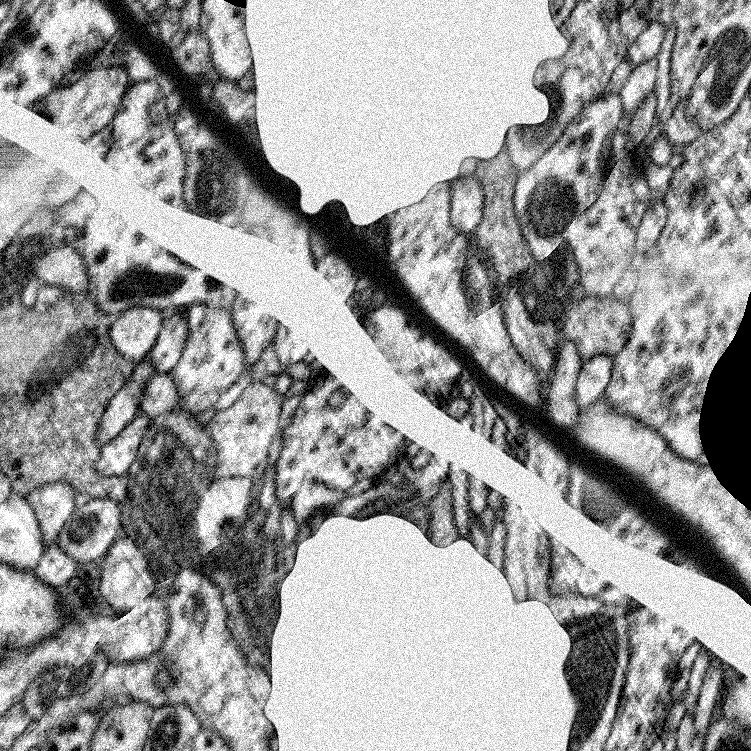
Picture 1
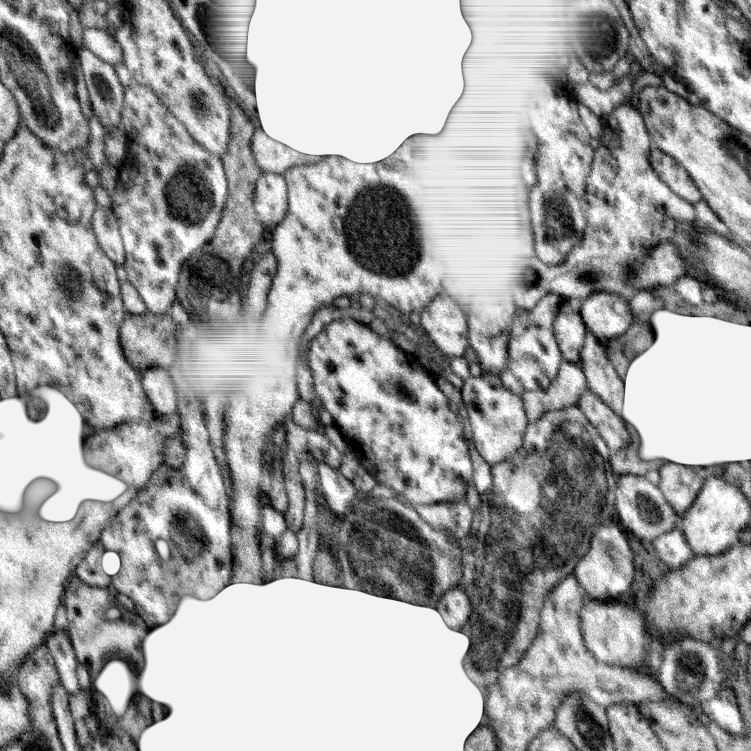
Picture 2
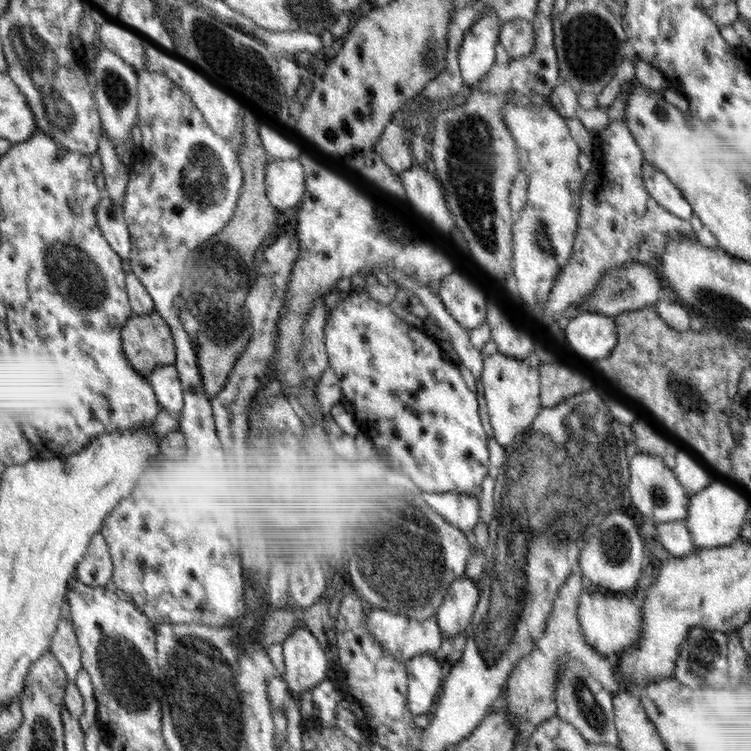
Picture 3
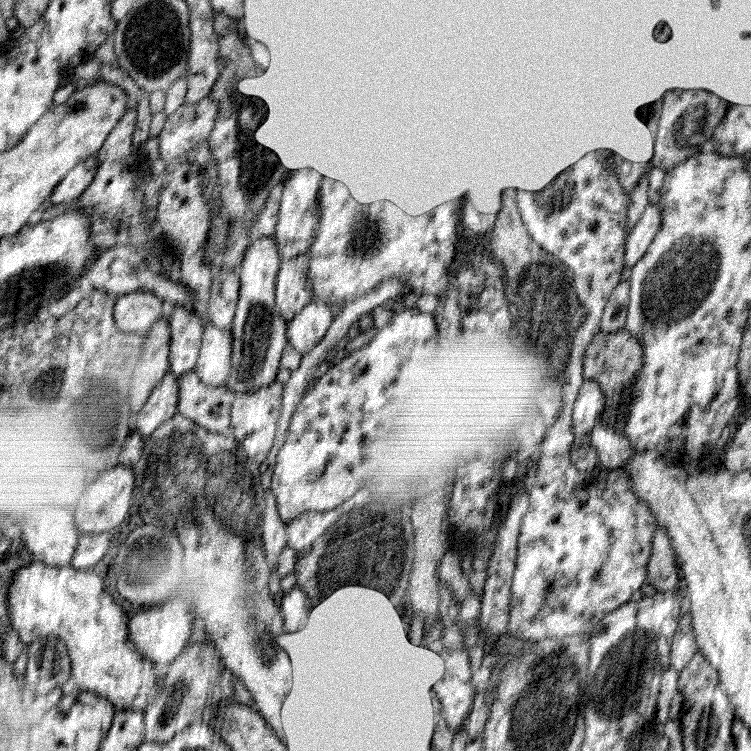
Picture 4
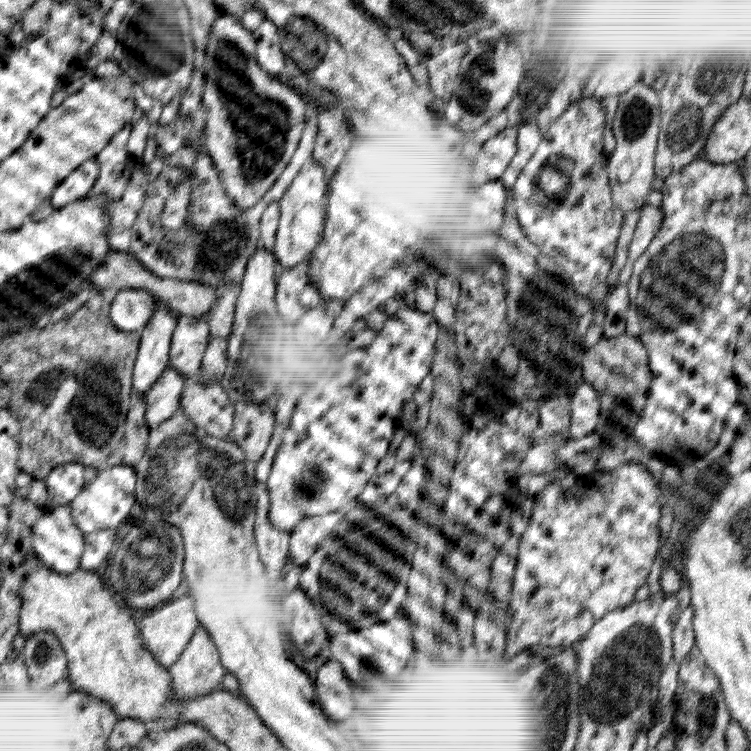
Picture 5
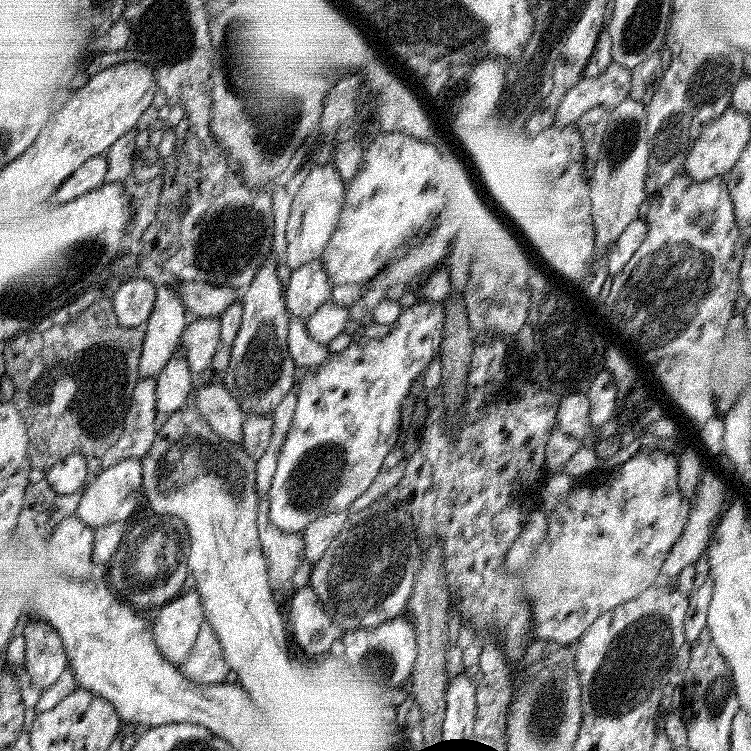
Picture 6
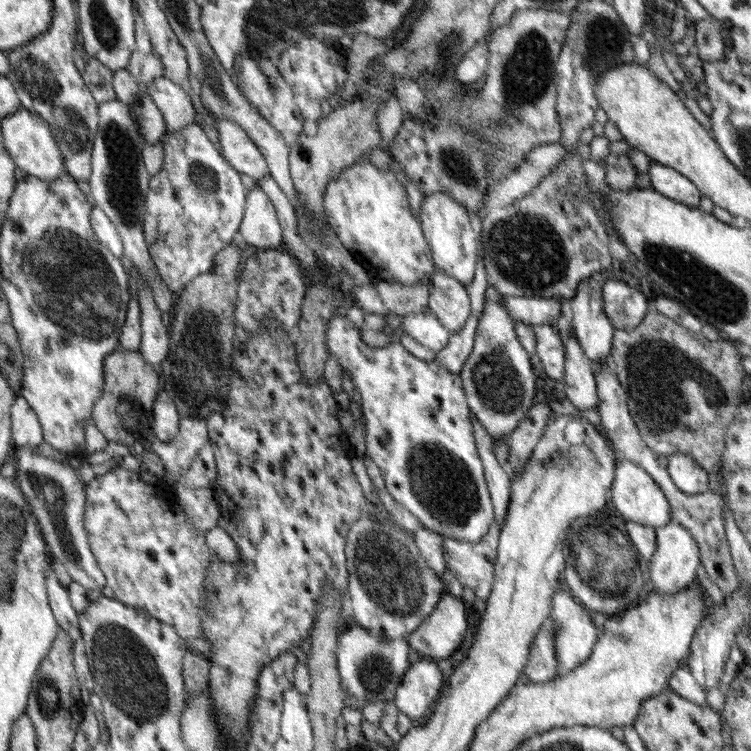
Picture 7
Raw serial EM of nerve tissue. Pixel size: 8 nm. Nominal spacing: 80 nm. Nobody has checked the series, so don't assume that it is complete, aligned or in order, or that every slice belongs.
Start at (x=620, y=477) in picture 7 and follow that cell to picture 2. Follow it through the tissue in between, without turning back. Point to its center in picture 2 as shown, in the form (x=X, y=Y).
(x=642, y=509)

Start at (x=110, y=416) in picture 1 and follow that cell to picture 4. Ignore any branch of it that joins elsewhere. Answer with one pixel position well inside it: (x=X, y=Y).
(x=154, y=364)

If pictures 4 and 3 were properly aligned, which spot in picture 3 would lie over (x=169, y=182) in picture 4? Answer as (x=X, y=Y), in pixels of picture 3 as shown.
(x=567, y=201)

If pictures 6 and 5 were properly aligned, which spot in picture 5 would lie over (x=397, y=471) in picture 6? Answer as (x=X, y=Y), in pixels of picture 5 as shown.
(x=387, y=479)

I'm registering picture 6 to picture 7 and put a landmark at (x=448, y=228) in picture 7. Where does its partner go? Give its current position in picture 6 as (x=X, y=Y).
(x=313, y=219)

